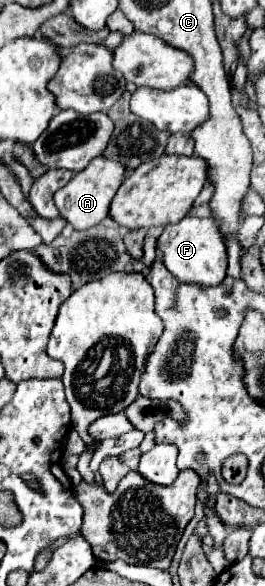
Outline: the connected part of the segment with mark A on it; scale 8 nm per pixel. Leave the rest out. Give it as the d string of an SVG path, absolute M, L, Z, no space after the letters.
M96 157L90 161L90 165L76 173L62 189L56 191L54 203L60 211L60 215L74 225L74 229L90 229L104 221L110 213L110 203L114 199L114 193L124 181L124 165L118 165L118 161L110 161L108 157Z

